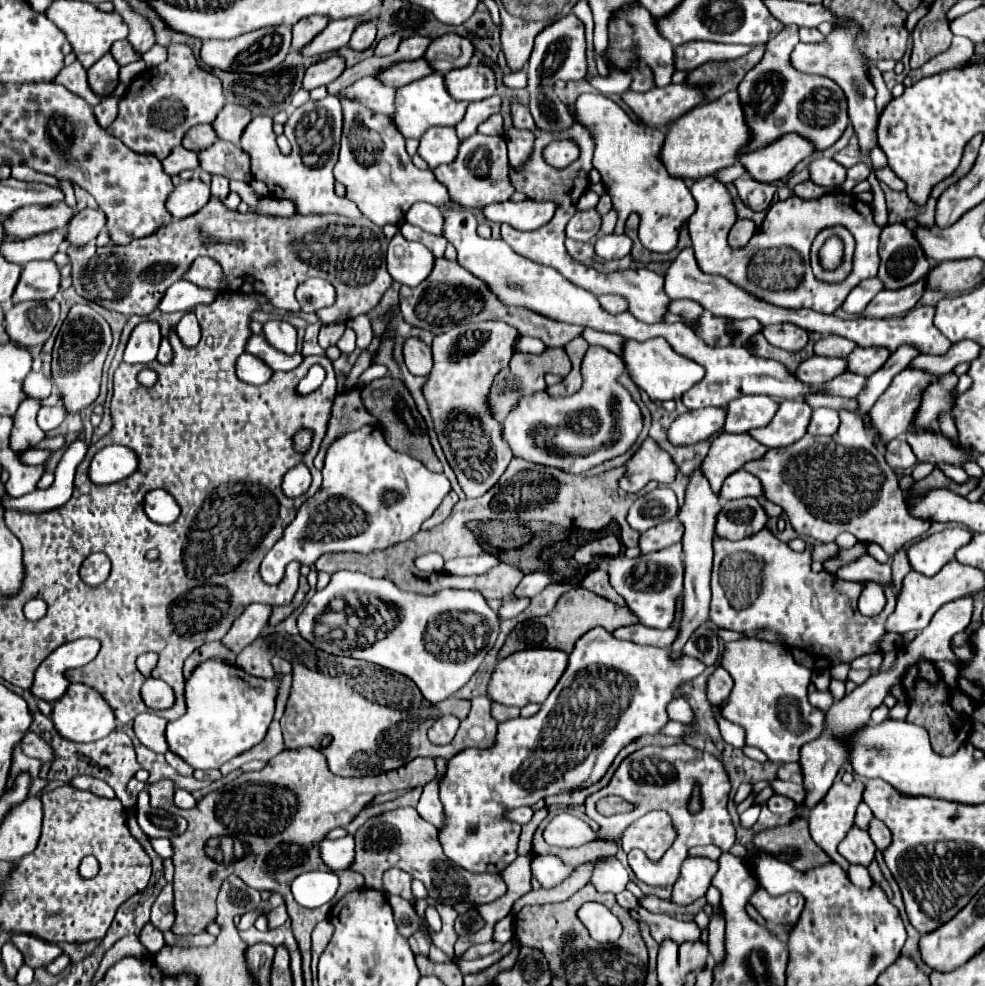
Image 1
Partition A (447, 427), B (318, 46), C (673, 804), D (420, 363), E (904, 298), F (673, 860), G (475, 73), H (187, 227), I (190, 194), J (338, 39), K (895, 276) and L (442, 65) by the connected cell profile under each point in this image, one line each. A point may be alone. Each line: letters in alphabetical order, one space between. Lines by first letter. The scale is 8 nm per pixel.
A
B J
C F
D
E
G
H
I
K
L

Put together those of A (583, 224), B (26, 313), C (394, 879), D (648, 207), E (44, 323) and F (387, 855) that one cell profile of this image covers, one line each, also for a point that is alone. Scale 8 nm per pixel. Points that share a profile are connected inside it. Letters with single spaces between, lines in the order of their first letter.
A
B E
C
D
F

